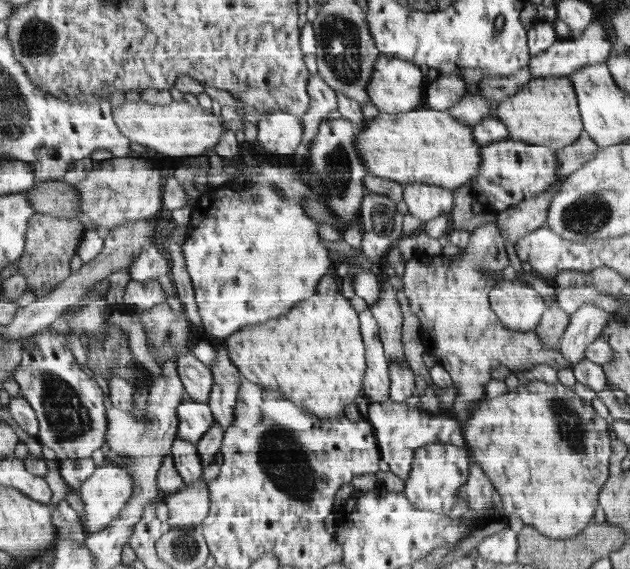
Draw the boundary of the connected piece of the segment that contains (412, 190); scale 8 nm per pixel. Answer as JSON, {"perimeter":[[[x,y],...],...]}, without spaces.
{"perimeter":[[[422,182],[405,184],[403,201],[408,212],[424,222],[439,215],[452,215],[455,206],[454,190]]]}

